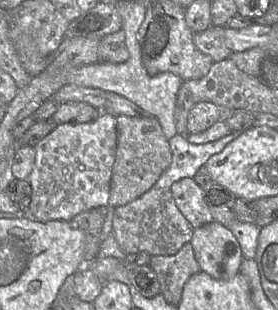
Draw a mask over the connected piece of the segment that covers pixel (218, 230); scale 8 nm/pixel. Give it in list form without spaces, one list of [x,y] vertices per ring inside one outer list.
[[[212,221],[194,229],[191,244],[202,271],[217,280],[230,280],[240,272],[241,246],[223,224]]]

